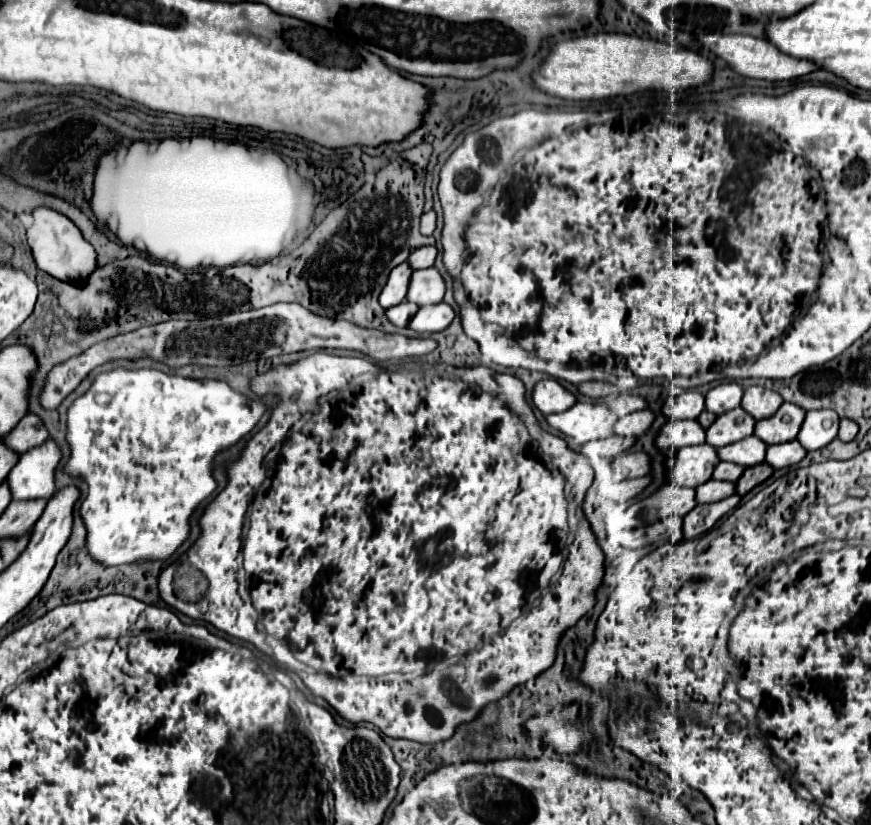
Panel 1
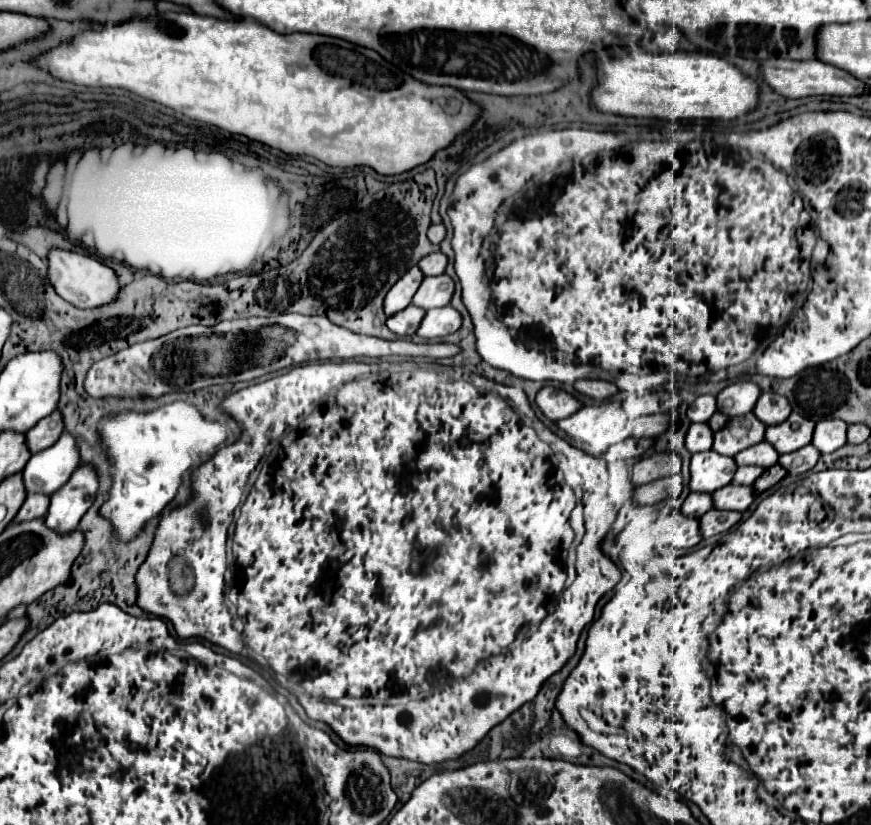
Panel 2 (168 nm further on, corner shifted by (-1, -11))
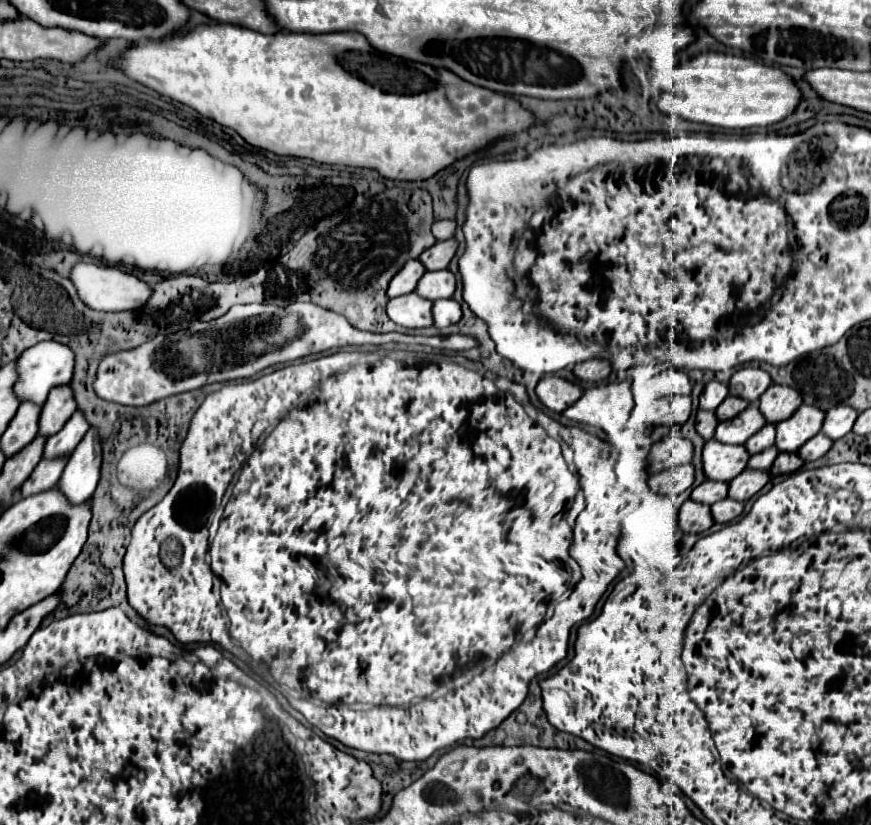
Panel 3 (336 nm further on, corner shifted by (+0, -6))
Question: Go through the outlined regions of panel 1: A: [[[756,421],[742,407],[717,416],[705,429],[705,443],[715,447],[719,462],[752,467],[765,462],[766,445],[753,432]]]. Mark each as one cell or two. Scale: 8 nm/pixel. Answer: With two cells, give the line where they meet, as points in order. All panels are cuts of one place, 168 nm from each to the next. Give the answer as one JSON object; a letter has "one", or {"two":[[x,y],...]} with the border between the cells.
{"A":{"two":[[753,434],[736,442],[722,445],[717,450]]}}

